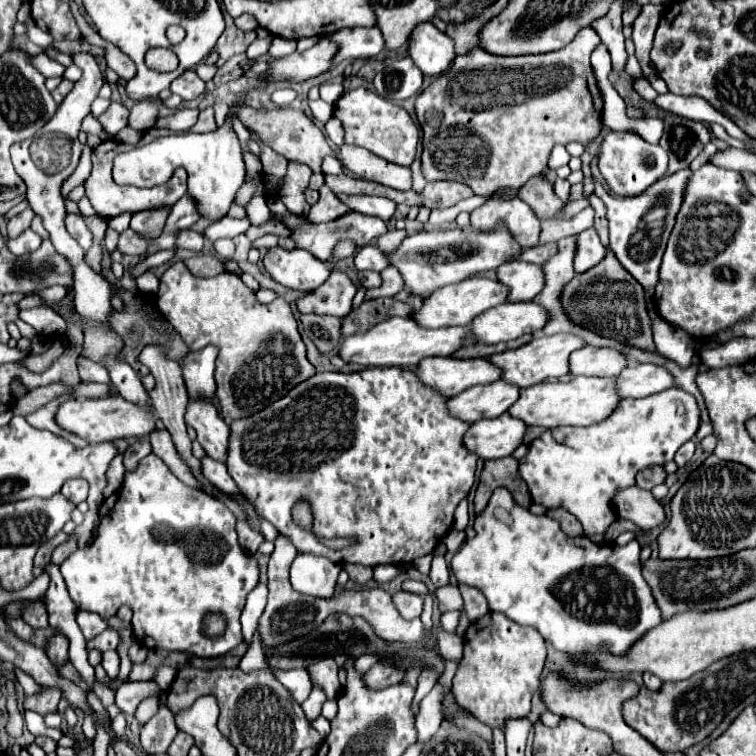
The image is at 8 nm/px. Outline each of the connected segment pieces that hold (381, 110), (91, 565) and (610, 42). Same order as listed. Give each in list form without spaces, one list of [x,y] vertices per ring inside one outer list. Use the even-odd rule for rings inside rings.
[[[359,87],[343,93],[343,97],[335,103],[333,115],[339,117],[345,127],[345,143],[365,147],[373,155],[395,165],[409,167],[413,163],[419,142],[419,128],[403,107],[393,105],[373,91]]]
[[[151,453],[141,459],[133,473],[125,473],[121,489],[105,499],[99,509],[99,529],[95,539],[63,561],[61,575],[71,599],[81,605],[81,609],[95,611],[103,619],[115,615],[121,605],[129,605],[133,609],[135,639],[147,649],[187,651],[197,657],[225,655],[243,643],[239,617],[247,593],[259,583],[257,561],[237,543],[235,523],[237,517],[223,501],[205,491],[183,485],[169,467]],[[209,613],[225,615],[227,627],[223,635],[203,635],[203,619]]]
[[[615,1],[611,5],[611,11],[593,21],[593,29],[595,33],[601,37],[601,41],[607,45],[609,53],[611,53],[611,61],[613,61],[613,71],[623,73],[625,65],[627,65],[627,53],[625,53],[625,39],[621,33],[621,5],[623,1]]]

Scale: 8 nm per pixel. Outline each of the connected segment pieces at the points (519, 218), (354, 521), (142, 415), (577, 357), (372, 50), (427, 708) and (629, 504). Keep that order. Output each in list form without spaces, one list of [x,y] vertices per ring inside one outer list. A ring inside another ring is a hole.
[[[519,197],[511,199],[511,201],[493,199],[493,201],[487,201],[485,205],[477,207],[475,211],[471,211],[473,229],[487,233],[487,229],[497,227],[499,223],[503,223],[509,229],[511,237],[523,249],[539,245],[541,225],[539,225],[537,217],[533,215],[533,211],[529,209],[529,205],[523,203]]]
[[[371,367],[371,369],[357,371],[357,373],[333,373],[333,371],[315,373],[311,379],[299,383],[285,397],[267,405],[263,411],[255,413],[253,417],[239,419],[239,421],[231,423],[231,439],[229,439],[229,453],[227,453],[225,465],[229,469],[229,475],[237,483],[239,491],[253,505],[257,515],[261,519],[269,521],[279,533],[285,533],[285,537],[289,537],[289,541],[293,541],[293,545],[297,547],[299,553],[323,555],[323,557],[329,557],[333,563],[361,563],[365,567],[391,563],[391,565],[403,567],[403,565],[409,565],[423,555],[433,553],[437,543],[443,539],[443,535],[453,525],[453,511],[467,497],[467,493],[469,493],[469,489],[473,487],[473,481],[475,481],[477,457],[461,445],[461,437],[469,429],[469,423],[451,417],[447,413],[445,401],[447,401],[447,397],[427,389],[415,377],[415,373],[411,369],[403,369],[403,367]],[[299,501],[309,503],[309,509],[311,509],[311,515],[313,515],[309,529],[301,527],[293,519],[293,507]],[[337,537],[351,537],[351,539],[355,539],[355,543],[347,545],[343,549],[331,549],[323,543],[325,539],[337,539]]]
[[[103,397],[103,399],[69,399],[59,405],[55,413],[55,421],[61,429],[79,435],[89,443],[101,441],[115,441],[127,437],[141,437],[149,435],[155,425],[155,415],[151,409],[143,409],[131,405],[123,397]]]
[[[585,347],[585,349],[577,349],[569,357],[569,373],[573,377],[577,375],[615,377],[625,365],[627,365],[625,357],[615,349]]]
[[[353,27],[353,29],[339,29],[337,33],[325,35],[329,41],[337,43],[337,53],[333,57],[331,69],[335,69],[343,59],[351,61],[357,57],[375,57],[383,51],[383,37],[377,27]]]
[[[445,661],[445,673],[439,679],[441,685],[435,685],[431,693],[421,701],[421,711],[415,717],[417,725],[417,743],[425,743],[433,737],[433,733],[439,729],[443,715],[441,715],[441,699],[451,689],[451,679],[459,667],[459,661]]]
[[[637,485],[619,491],[613,503],[621,519],[633,521],[643,531],[651,531],[665,521],[663,505],[651,495],[651,491],[643,491]]]

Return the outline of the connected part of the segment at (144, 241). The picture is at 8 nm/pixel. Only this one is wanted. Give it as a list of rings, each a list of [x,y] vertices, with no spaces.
[[[127,229],[121,233],[119,237],[119,245],[117,251],[123,255],[133,255],[133,257],[141,257],[147,253],[149,245],[153,245],[155,239],[151,237],[141,237],[141,233],[133,233],[133,229]]]

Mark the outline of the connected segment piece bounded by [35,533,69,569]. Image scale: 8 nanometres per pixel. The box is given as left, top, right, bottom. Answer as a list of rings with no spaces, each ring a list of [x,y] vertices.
[[[59,533],[57,537],[53,537],[53,539],[45,541],[45,543],[41,543],[39,549],[37,549],[37,555],[35,555],[35,565],[41,567],[41,569],[45,569],[45,567],[51,563],[51,553],[53,553],[53,549],[55,549],[59,543],[65,543],[67,539],[69,539],[69,535]]]

